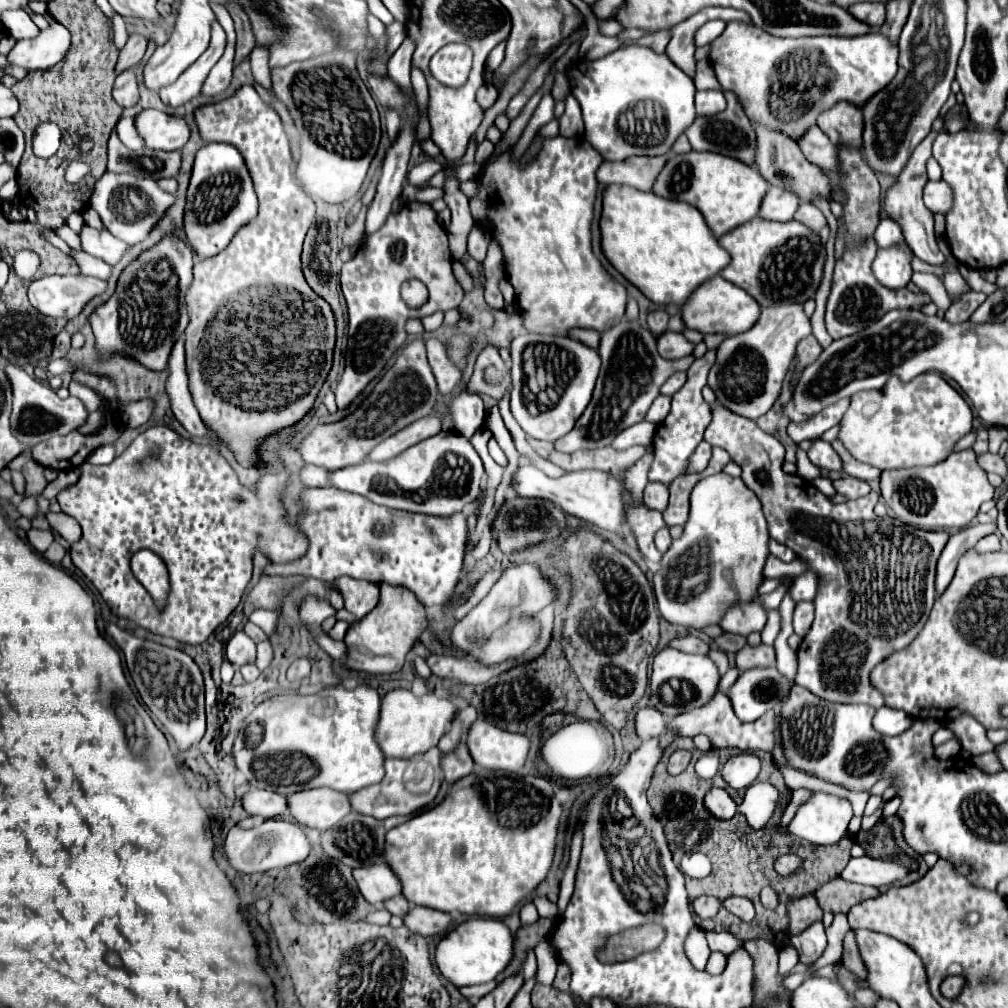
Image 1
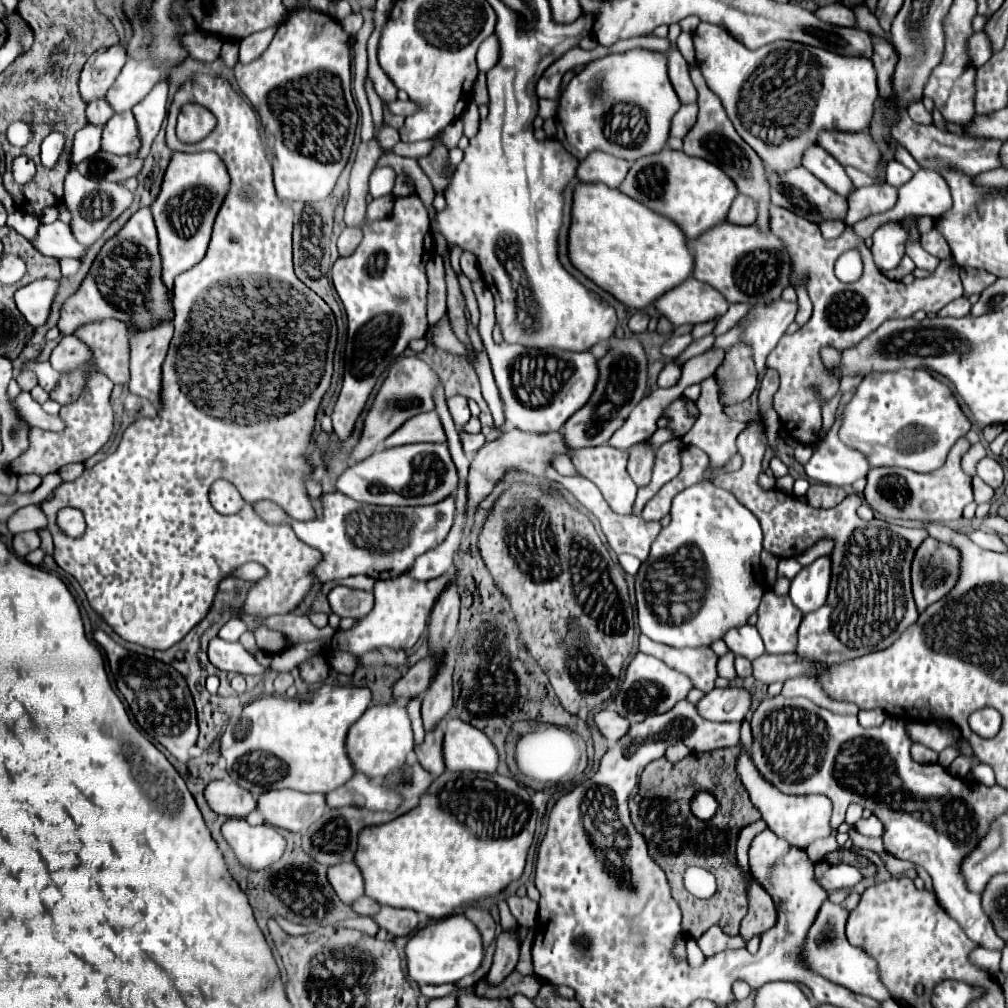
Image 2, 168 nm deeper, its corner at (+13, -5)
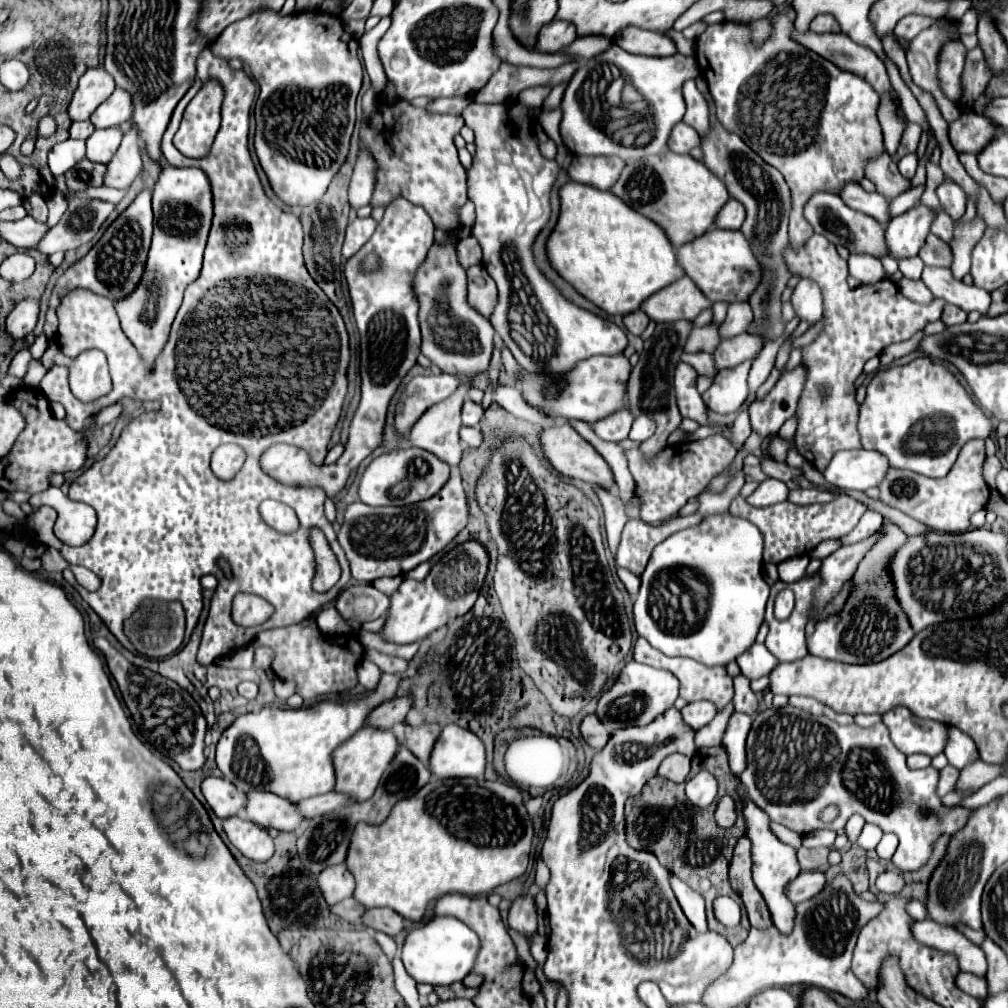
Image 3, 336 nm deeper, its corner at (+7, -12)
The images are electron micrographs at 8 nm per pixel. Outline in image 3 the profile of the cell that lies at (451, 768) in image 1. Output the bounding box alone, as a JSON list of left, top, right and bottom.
[404,722,442,764]

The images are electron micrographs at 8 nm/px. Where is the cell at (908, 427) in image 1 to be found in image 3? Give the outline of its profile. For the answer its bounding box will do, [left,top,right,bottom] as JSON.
[858,358,992,478]

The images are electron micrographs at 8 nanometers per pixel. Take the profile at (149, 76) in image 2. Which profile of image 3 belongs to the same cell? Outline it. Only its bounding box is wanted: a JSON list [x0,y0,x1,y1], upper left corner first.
[90,88,132,128]

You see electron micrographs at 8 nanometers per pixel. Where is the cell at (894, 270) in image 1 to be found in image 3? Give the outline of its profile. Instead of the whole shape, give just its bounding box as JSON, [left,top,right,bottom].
[886,204,936,258]

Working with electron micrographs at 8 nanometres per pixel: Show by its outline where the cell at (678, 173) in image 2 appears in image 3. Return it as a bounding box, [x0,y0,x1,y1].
[610,150,730,248]

